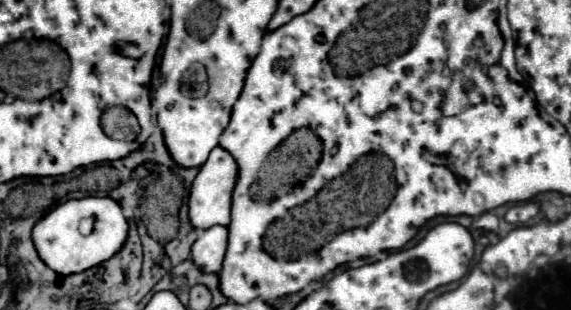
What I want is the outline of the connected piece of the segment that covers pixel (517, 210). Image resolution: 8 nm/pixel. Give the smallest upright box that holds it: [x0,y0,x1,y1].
[505,203,539,223]

